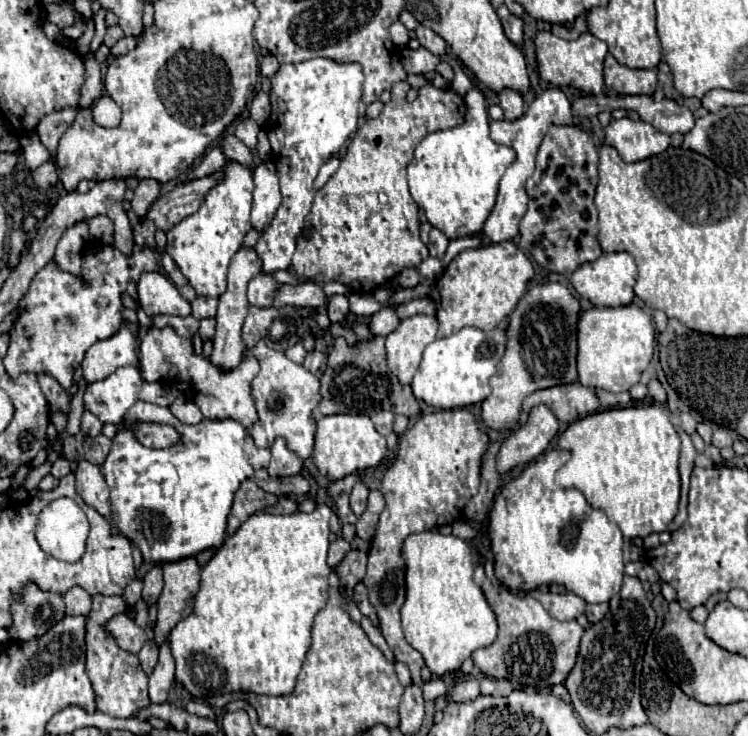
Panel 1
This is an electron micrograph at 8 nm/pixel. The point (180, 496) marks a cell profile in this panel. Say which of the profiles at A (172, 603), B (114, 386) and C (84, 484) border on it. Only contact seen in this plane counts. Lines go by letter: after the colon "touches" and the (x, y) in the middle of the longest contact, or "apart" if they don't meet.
A: touches (178, 559)
B: touches (127, 411)
C: touches (108, 490)

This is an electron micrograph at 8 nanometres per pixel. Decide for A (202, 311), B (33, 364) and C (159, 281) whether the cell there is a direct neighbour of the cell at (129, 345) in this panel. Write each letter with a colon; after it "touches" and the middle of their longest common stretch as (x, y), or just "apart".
A: apart
B: touches (99, 340)
C: apart

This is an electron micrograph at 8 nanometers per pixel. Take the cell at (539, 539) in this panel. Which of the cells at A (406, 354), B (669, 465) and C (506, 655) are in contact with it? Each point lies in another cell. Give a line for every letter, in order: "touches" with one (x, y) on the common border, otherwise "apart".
A: apart
B: touches (584, 495)
C: touches (512, 591)

